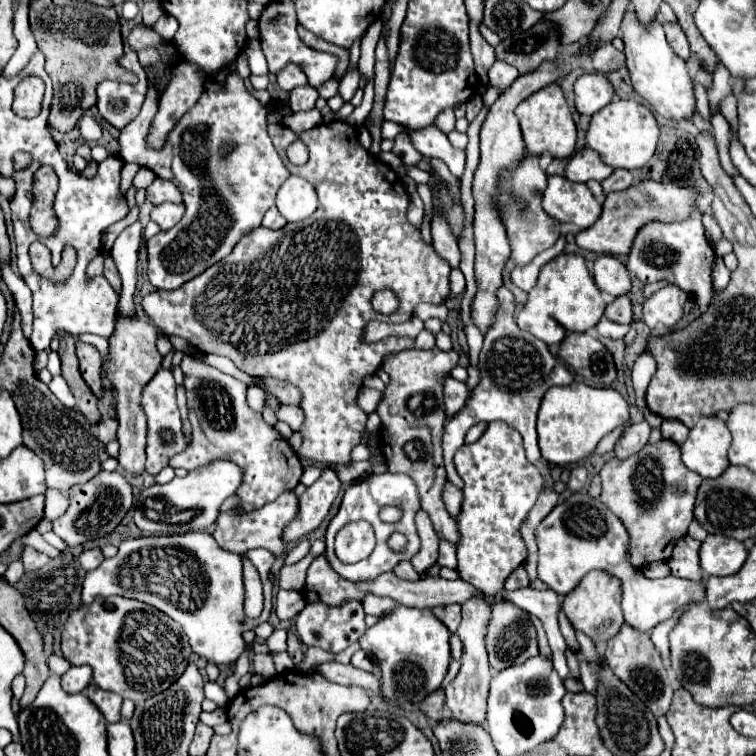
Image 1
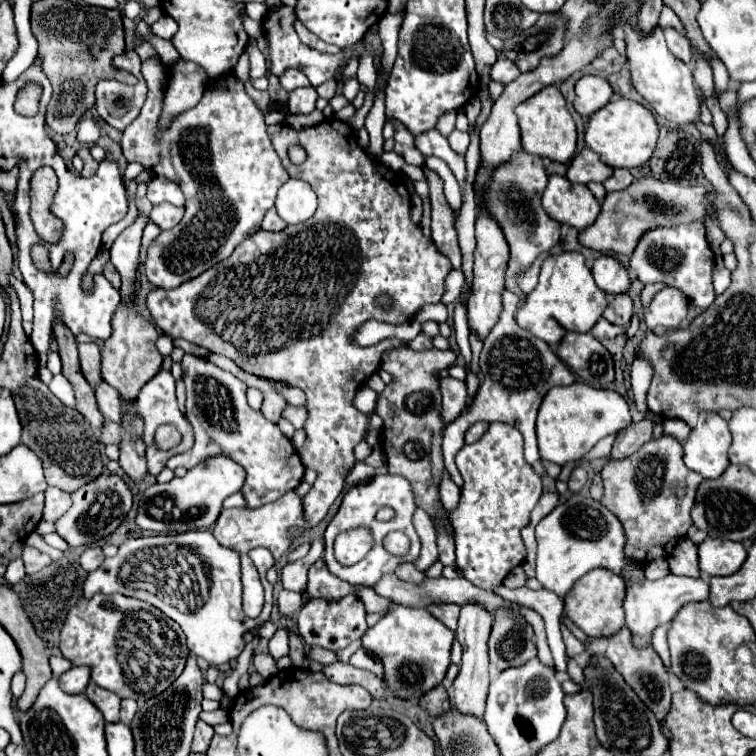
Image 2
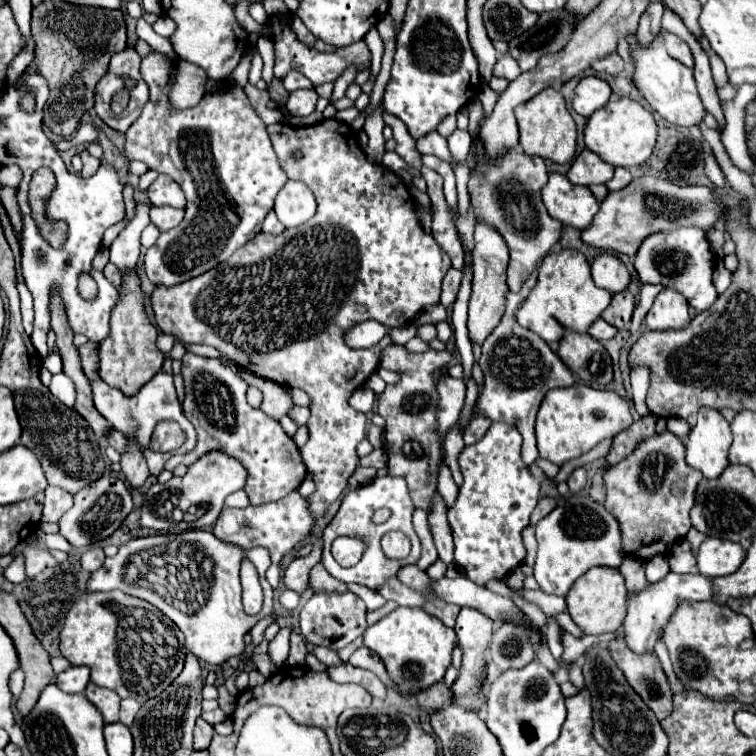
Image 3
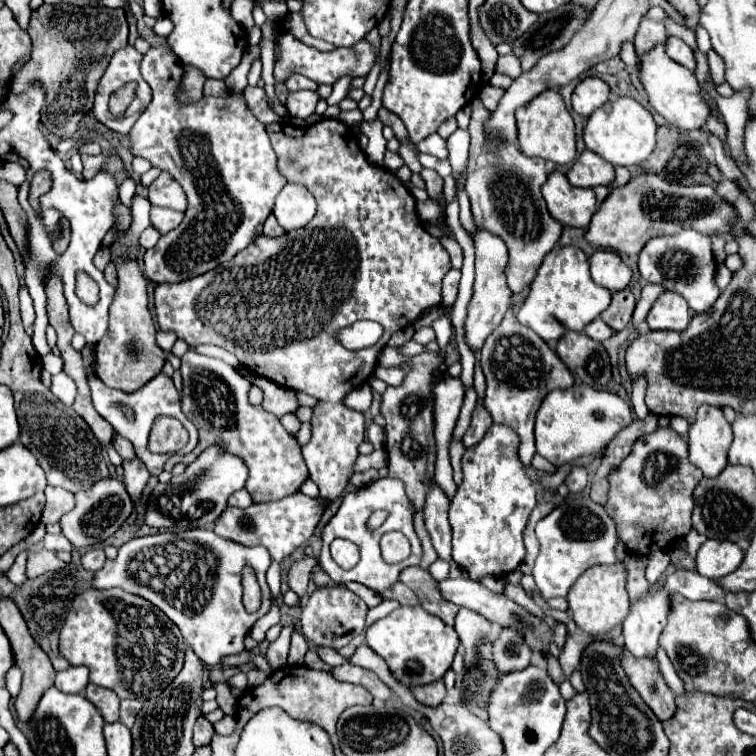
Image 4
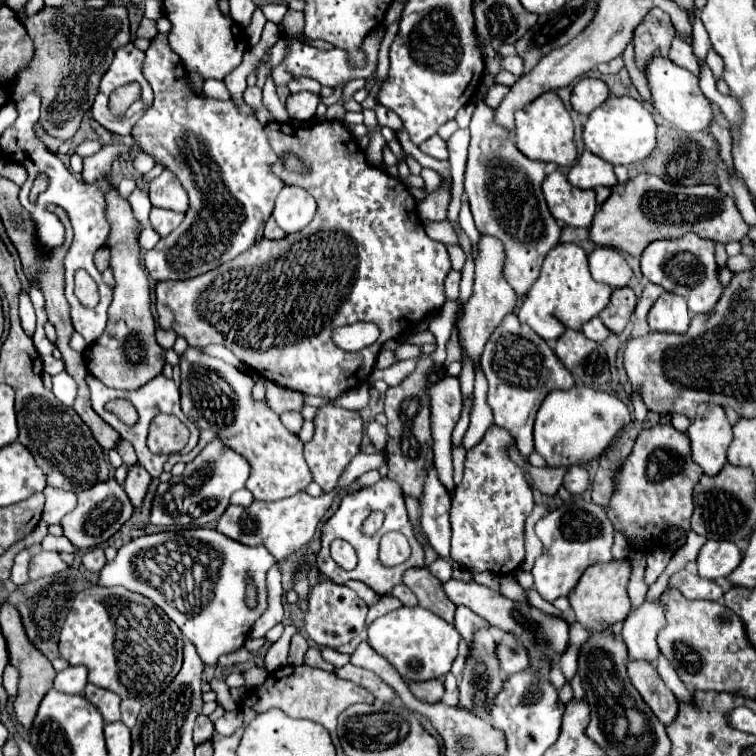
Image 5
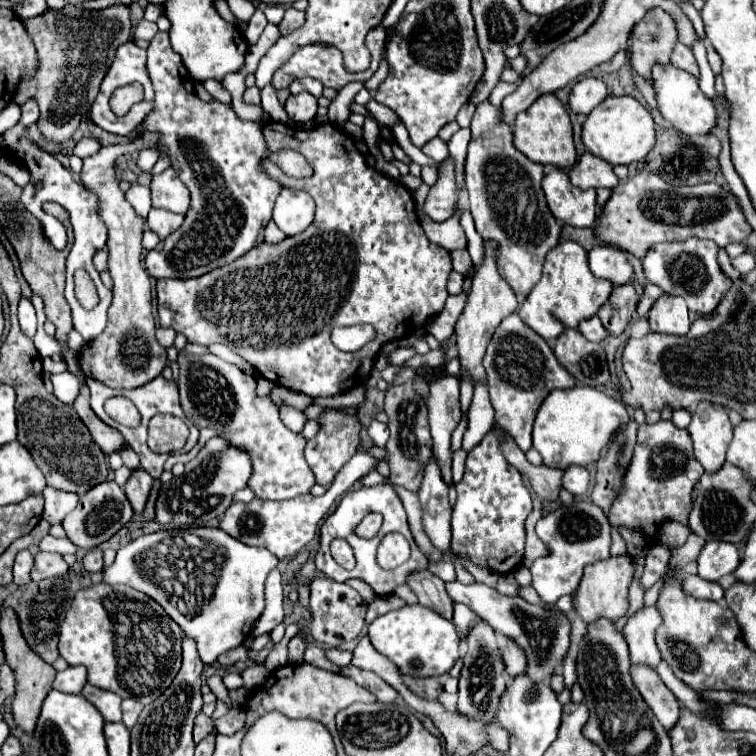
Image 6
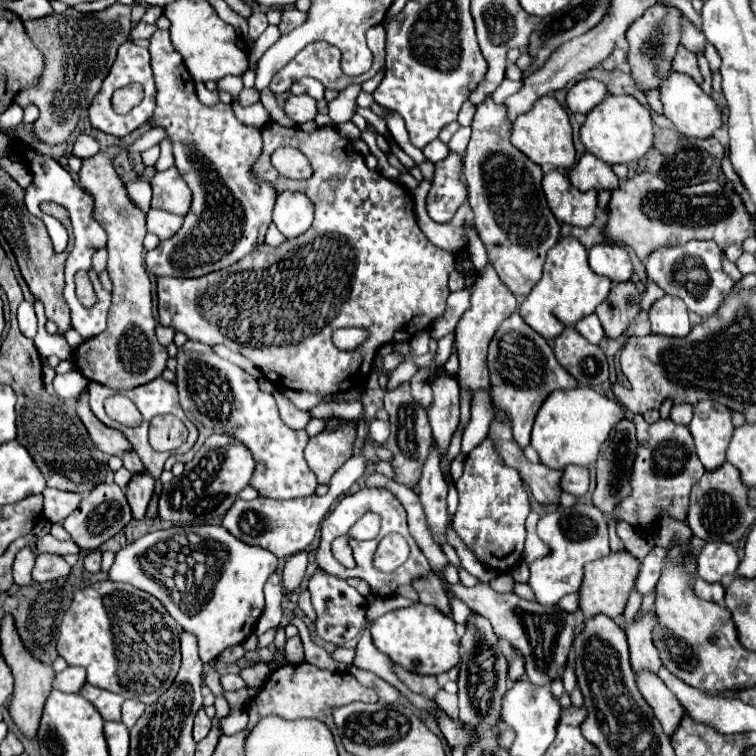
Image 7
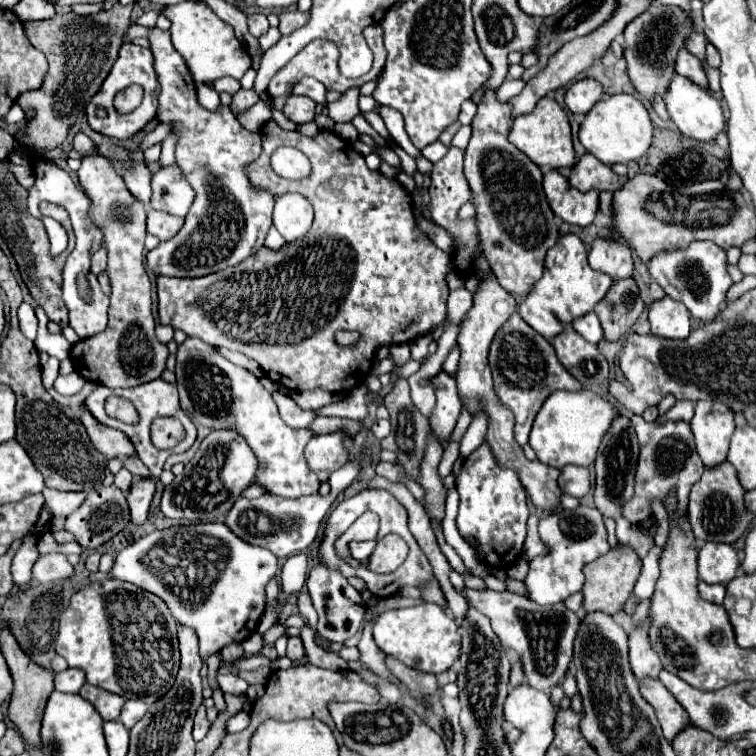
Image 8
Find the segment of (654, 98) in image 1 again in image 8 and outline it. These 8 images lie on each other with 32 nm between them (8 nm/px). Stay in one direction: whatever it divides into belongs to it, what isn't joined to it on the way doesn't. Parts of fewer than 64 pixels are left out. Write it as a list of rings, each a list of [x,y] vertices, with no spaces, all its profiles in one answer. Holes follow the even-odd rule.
[[[680,74],[674,76],[670,90],[664,96],[664,102],[666,102],[666,108],[668,108],[672,122],[688,138],[694,138],[694,140],[708,144],[708,142],[714,142],[720,132],[726,130],[726,120],[724,120],[724,112],[722,112],[720,102],[708,90],[702,90],[700,86],[692,84],[688,78],[684,78]]]

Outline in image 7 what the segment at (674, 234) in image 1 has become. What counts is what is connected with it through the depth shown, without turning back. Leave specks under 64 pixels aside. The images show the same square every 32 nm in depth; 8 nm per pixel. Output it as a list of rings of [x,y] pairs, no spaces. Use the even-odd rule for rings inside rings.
[[[690,240],[684,246],[660,248],[652,252],[652,256],[648,256],[644,264],[652,282],[656,282],[666,294],[684,300],[688,310],[704,320],[718,312],[720,304],[734,286],[734,280],[722,268],[722,254],[724,252],[712,240]]]

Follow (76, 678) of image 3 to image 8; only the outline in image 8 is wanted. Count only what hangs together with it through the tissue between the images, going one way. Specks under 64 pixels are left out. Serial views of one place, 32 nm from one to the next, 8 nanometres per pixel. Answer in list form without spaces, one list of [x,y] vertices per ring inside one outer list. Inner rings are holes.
[[[68,668],[64,672],[58,672],[54,678],[54,686],[60,692],[78,692],[84,682],[86,682],[86,676],[84,676],[84,670],[80,668]]]

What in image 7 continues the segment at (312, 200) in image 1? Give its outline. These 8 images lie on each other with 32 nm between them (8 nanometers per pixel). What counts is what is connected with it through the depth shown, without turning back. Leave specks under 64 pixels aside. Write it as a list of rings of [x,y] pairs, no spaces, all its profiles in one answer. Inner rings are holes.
[[[282,192],[274,206],[274,224],[290,240],[302,236],[314,218],[314,208],[308,196],[300,192]]]

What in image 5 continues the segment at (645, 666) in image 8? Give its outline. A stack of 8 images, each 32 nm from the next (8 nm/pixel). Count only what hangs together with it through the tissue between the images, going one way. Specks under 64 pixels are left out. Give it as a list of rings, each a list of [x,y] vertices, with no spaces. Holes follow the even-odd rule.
[[[660,600],[644,602],[640,608],[632,610],[624,620],[622,638],[628,646],[632,660],[646,660],[650,664],[658,662],[656,634],[664,626],[664,612]]]

